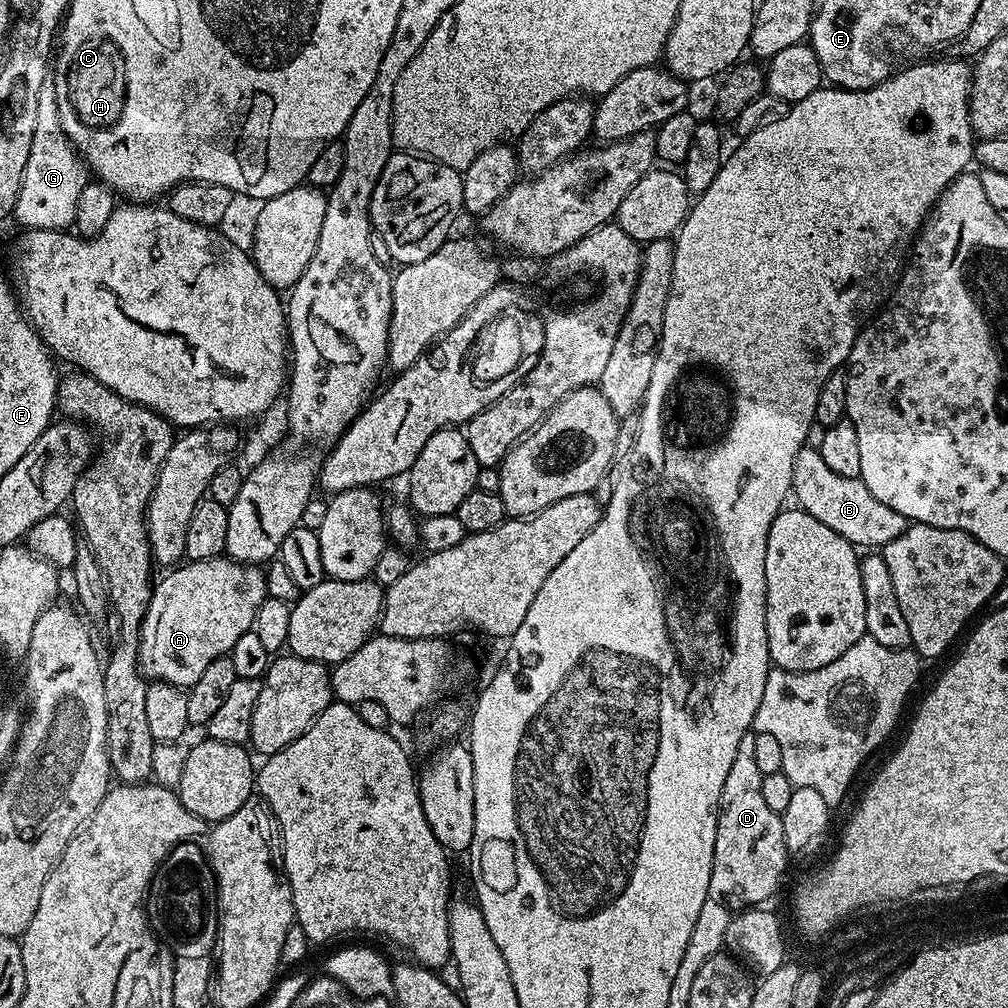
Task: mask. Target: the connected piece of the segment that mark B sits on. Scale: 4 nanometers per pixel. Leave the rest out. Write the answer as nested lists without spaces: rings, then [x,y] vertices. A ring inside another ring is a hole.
[[[805,446],[794,460],[791,495],[800,509],[810,514],[810,518],[818,518],[822,526],[830,526],[834,534],[842,534],[846,542],[860,550],[883,550],[898,538],[898,534],[908,529],[910,523],[905,516],[898,514],[898,510],[890,510],[886,502],[878,502],[860,479],[834,474],[816,446]]]

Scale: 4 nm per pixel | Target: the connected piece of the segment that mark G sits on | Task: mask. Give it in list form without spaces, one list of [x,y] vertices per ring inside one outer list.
[[[52,82],[46,83],[42,94],[38,94],[38,119],[34,122],[34,139],[30,142],[30,158],[26,158],[26,170],[18,190],[14,220],[24,230],[71,229],[76,223],[78,198],[88,183],[89,169],[64,133],[64,121],[58,118],[55,86]]]

